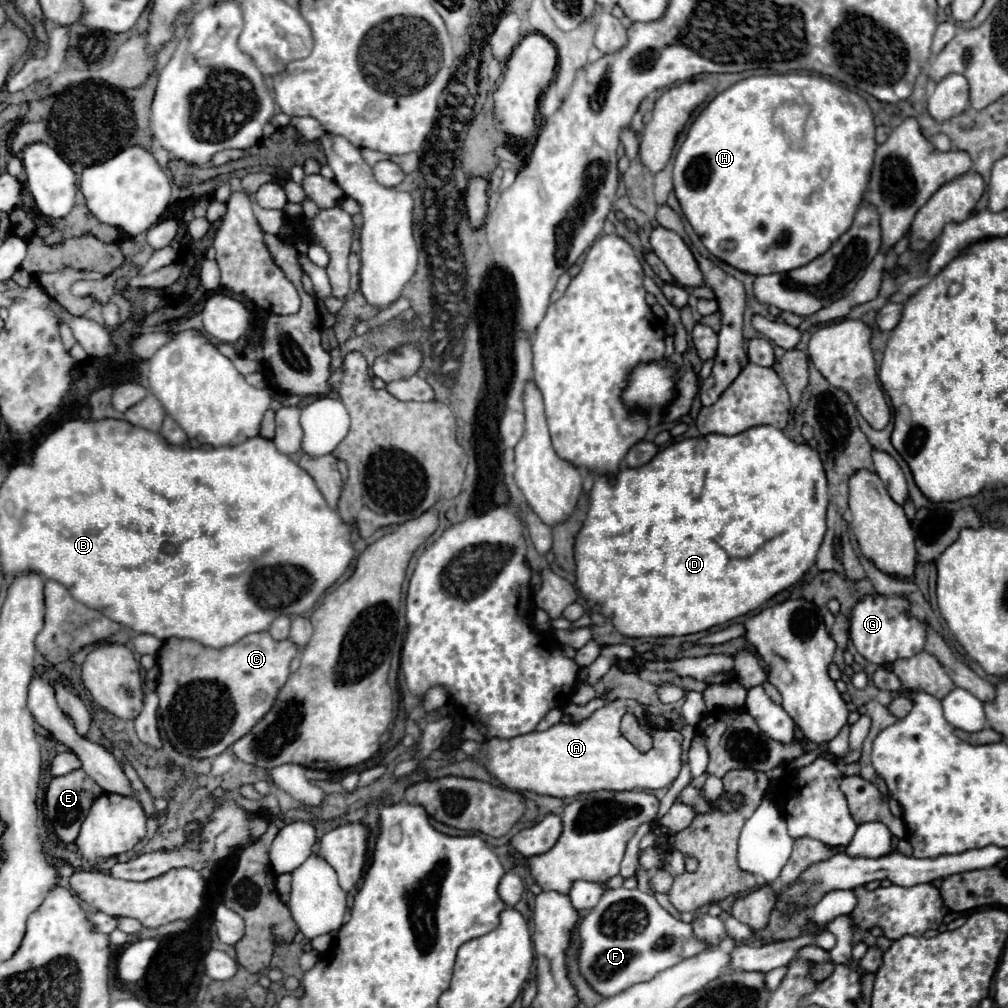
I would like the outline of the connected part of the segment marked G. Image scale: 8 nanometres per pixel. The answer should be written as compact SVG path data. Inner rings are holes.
M872 594L860 600L852 608L852 620L850 620L850 636L852 636L856 650L866 660L878 666L892 664L898 658L916 656L924 648L926 632L916 618L908 618L904 614L908 608L910 608L910 602L906 598L896 598L896 596Z

